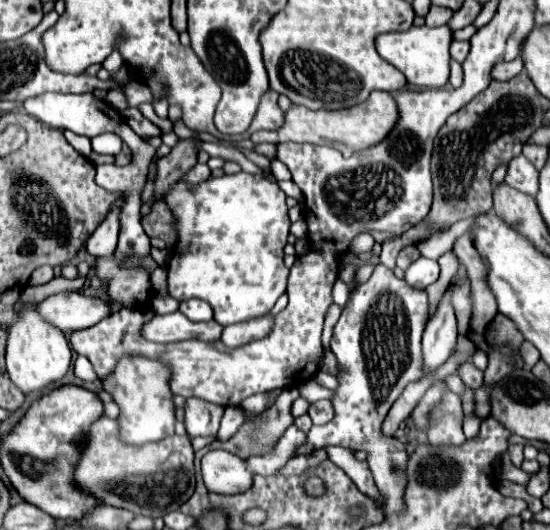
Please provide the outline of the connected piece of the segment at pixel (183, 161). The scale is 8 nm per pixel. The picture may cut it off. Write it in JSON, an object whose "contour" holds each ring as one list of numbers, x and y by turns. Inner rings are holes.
{"contour":[[180,139,176,143,176,147,172,149,172,153,158,161,158,177,156,177,154,197,150,203,142,205,142,215,146,215,150,211,150,205,154,201,158,201,160,195,164,195,164,191,168,191,168,187,172,183,176,183,186,171,190,171,196,165,198,145,200,145,200,139]]}

